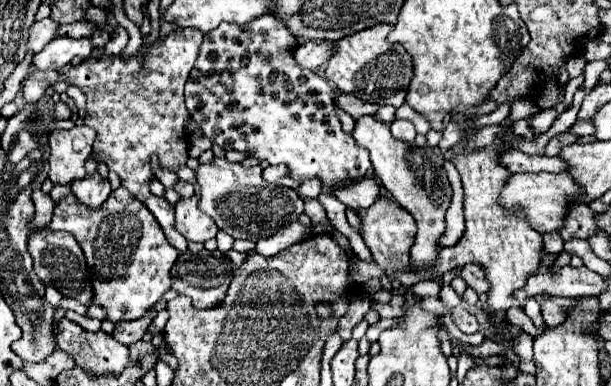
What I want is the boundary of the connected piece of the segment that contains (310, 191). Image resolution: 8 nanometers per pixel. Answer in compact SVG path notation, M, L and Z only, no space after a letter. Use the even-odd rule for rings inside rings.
M307 181L307 183L303 183L297 191L299 191L303 197L317 199L319 193L321 193L321 185L319 185L319 181Z

